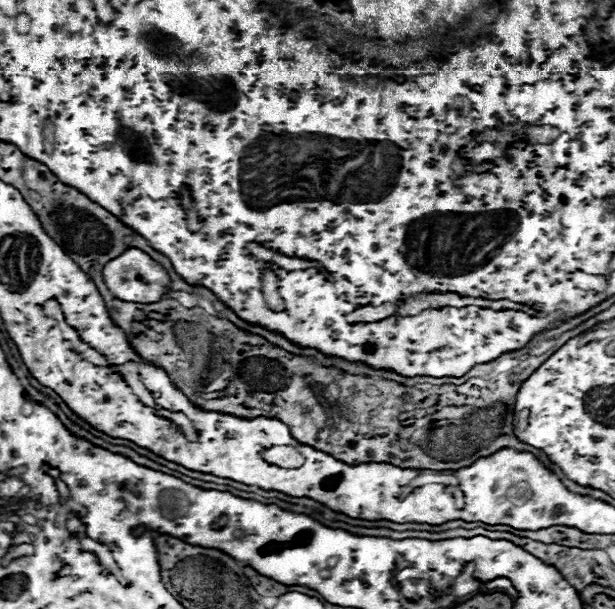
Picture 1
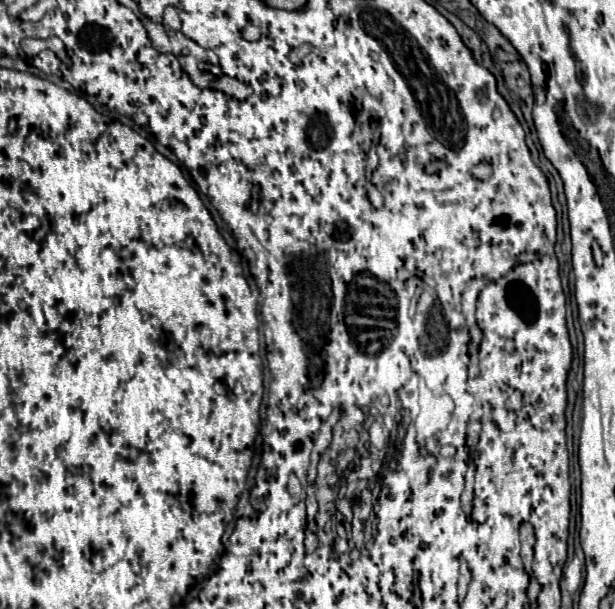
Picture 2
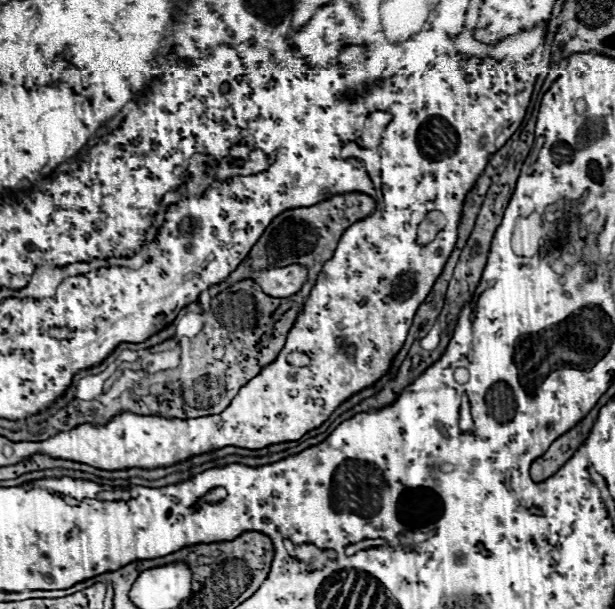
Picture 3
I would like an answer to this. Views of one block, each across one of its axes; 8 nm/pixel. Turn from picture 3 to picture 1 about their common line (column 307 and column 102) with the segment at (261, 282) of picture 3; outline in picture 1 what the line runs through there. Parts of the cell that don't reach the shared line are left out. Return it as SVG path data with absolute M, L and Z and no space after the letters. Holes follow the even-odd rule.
M130 248L124 254L120 254L118 258L110 260L102 268L102 278L104 278L104 284L108 286L108 290L112 292L112 296L116 296L118 300L142 302L142 304L160 300L168 292L168 284L170 284L166 270L160 268L160 264L156 264L148 254L144 254L138 248Z

